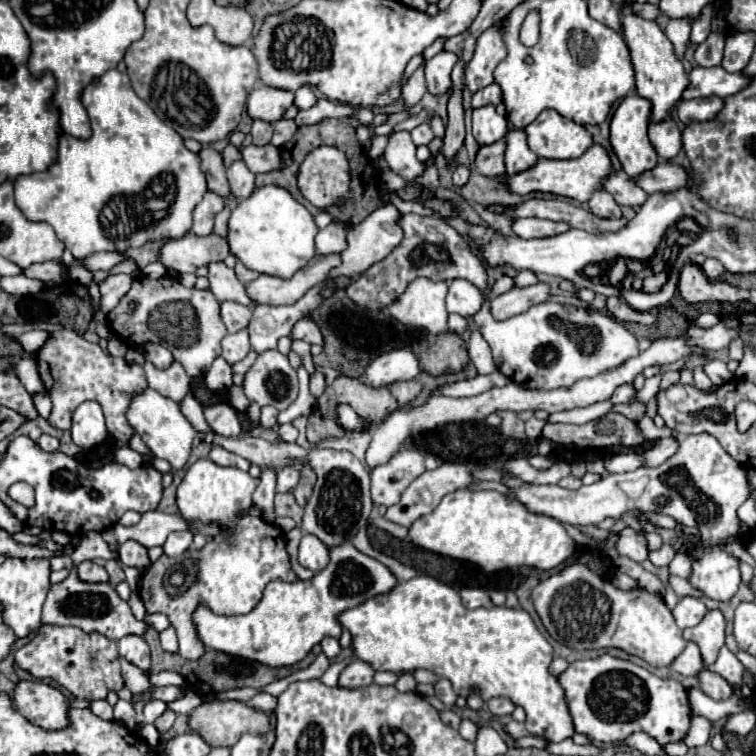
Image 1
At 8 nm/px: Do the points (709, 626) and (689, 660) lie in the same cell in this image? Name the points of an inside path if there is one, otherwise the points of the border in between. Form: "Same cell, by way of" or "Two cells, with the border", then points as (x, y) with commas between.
Two cells, with the border (687, 642), (694, 642), (696, 643), (696, 645), (698, 645), (702, 654), (704, 665), (706, 667)

